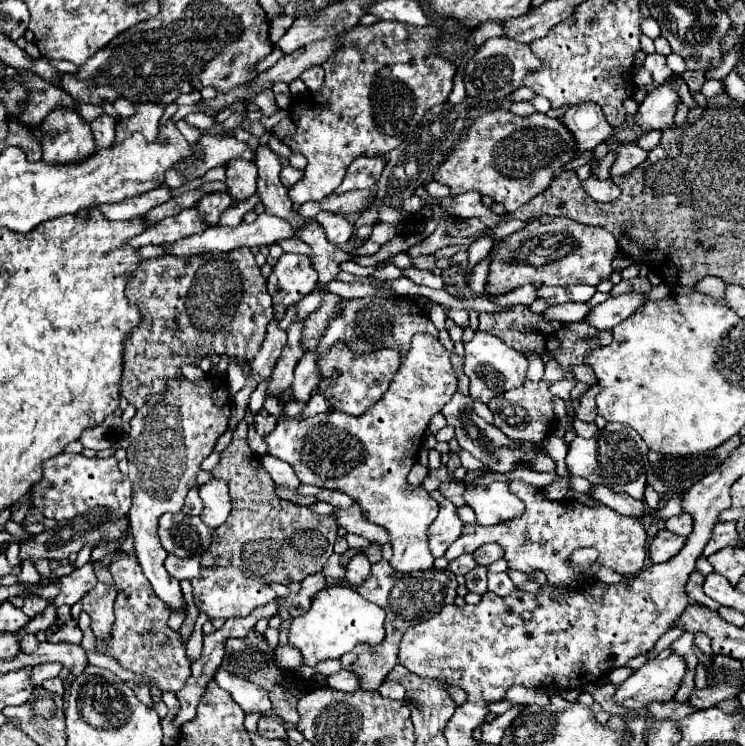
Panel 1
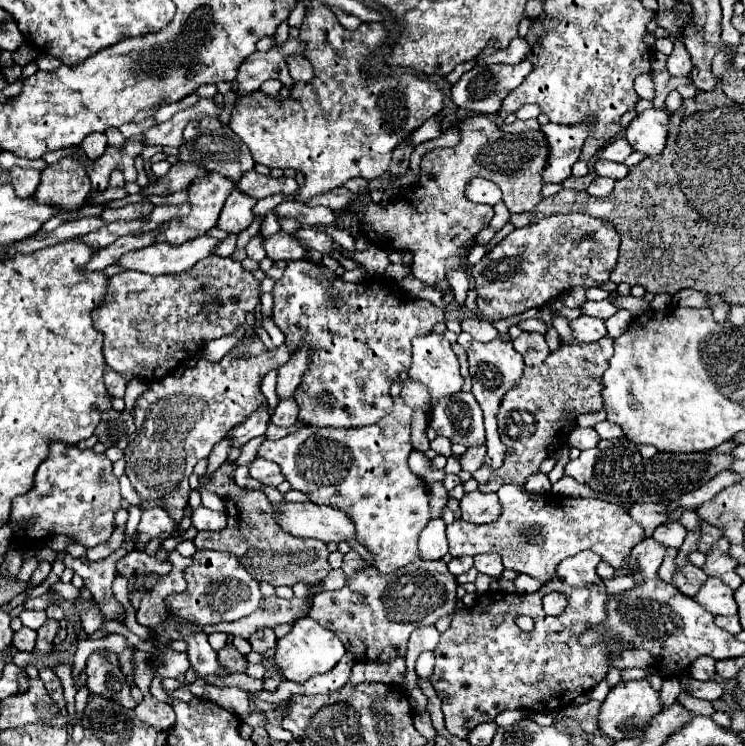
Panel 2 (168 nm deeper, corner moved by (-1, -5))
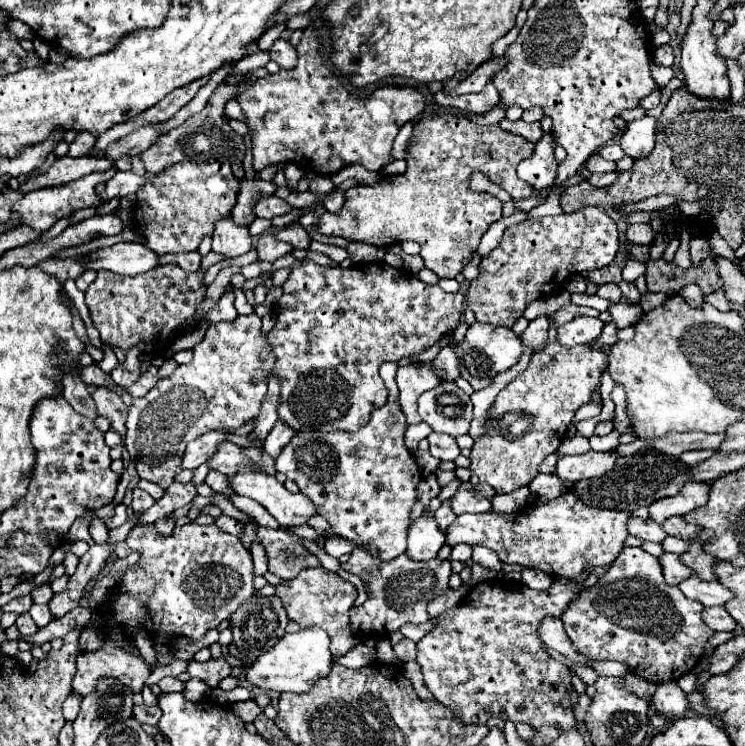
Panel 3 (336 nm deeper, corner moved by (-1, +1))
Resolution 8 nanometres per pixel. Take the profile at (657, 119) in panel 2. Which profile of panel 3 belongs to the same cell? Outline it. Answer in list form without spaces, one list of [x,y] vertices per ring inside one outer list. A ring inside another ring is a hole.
[[[649,116],[631,122],[621,136],[621,148],[633,160],[649,156],[653,146],[655,146],[655,120]]]

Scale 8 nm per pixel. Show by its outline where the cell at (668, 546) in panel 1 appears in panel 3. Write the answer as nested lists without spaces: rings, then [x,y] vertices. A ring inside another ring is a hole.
[[[623,548],[617,560],[601,574],[599,582],[577,594],[577,600],[569,602],[565,614],[561,614],[565,632],[573,642],[573,648],[593,660],[615,660],[625,664],[633,674],[653,682],[663,684],[679,680],[683,674],[693,670],[705,652],[705,644],[713,630],[701,618],[703,606],[693,600],[685,600],[679,588],[665,584],[661,574],[661,564],[655,556],[641,548]]]

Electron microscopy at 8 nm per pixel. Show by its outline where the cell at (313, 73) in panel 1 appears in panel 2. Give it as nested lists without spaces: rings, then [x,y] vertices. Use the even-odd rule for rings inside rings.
[[[289,58],[289,74],[295,82],[311,82],[315,76],[307,58]]]

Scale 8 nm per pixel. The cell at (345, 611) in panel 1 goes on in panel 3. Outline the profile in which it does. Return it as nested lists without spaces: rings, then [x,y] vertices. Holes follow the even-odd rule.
[[[307,628],[295,634],[285,634],[271,650],[261,654],[247,670],[247,680],[267,692],[307,692],[319,678],[327,676],[333,662],[329,652],[329,636],[321,628]]]

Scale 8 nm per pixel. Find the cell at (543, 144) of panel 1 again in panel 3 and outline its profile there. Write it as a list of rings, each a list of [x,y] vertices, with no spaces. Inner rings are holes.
[[[441,114],[441,116],[429,116],[421,118],[415,128],[413,136],[407,146],[405,162],[407,170],[401,176],[383,176],[375,186],[357,184],[345,192],[345,204],[339,214],[325,212],[319,218],[317,230],[325,236],[341,236],[349,242],[365,242],[373,246],[393,246],[405,240],[415,240],[421,244],[421,258],[425,260],[425,266],[433,270],[439,278],[455,278],[463,266],[471,260],[473,250],[477,250],[481,236],[487,232],[487,228],[502,217],[502,202],[493,194],[475,192],[469,188],[471,174],[477,170],[485,174],[491,182],[495,182],[499,188],[507,190],[515,200],[529,198],[533,194],[533,188],[517,178],[515,168],[523,158],[529,158],[533,154],[535,144],[529,140],[523,140],[517,134],[505,132],[499,124],[491,126],[479,126],[469,122],[465,116],[459,114]]]

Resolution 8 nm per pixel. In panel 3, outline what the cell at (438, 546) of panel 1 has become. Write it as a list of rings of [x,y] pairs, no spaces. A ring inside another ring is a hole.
[[[421,516],[409,526],[409,542],[405,554],[411,560],[425,562],[435,558],[443,544],[445,544],[445,534],[439,530],[437,522]]]

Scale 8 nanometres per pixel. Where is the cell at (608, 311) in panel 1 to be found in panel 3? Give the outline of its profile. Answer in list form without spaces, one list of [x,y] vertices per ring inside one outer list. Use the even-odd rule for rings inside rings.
[[[577,316],[571,322],[557,328],[557,342],[565,348],[573,348],[577,344],[587,344],[601,336],[603,322],[599,318]]]

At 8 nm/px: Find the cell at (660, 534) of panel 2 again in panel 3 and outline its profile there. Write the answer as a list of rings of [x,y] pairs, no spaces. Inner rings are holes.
[[[631,516],[629,524],[627,524],[627,534],[637,536],[641,540],[651,540],[651,542],[661,542],[667,538],[663,528],[655,520],[643,520],[637,516]]]

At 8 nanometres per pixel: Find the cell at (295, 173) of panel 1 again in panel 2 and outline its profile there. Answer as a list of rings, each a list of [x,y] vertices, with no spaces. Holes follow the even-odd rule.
[[[247,170],[243,174],[243,178],[239,180],[237,188],[253,198],[265,198],[271,194],[287,194],[287,196],[295,196],[297,192],[297,182],[295,178],[271,178],[271,176],[261,176],[255,170]]]

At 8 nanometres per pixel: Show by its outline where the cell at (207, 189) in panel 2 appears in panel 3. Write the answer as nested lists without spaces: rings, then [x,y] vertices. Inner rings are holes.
[[[227,160],[173,164],[161,174],[155,174],[145,188],[137,190],[131,226],[137,226],[149,248],[157,254],[193,252],[205,236],[213,236],[215,222],[231,216],[237,202],[237,192],[239,182],[233,176]]]

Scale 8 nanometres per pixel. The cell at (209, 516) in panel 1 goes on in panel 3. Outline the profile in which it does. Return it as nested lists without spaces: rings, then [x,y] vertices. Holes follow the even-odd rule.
[[[221,516],[221,518],[217,518],[217,520],[215,520],[215,524],[217,524],[223,532],[233,534],[233,536],[237,536],[237,538],[245,532],[245,524],[241,524],[239,520],[229,518],[229,516]]]

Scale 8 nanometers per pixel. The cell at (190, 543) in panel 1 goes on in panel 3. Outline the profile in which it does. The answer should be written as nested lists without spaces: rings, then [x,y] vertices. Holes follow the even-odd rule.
[[[133,488],[133,510],[147,510],[153,506],[153,498],[141,490],[141,488]]]

